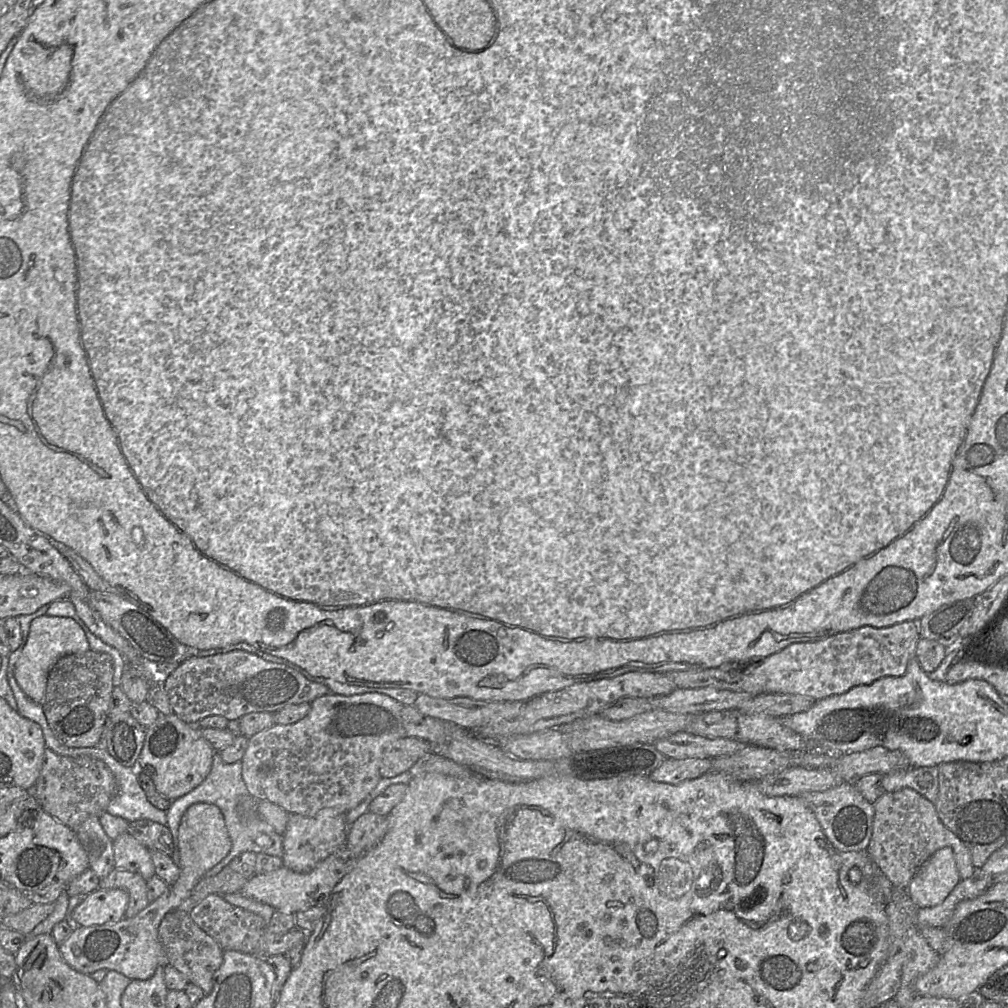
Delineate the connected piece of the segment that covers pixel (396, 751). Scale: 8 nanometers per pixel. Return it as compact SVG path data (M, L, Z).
M404 737L391 743L383 752L379 772L381 777L394 777L409 769L425 754L433 751L433 746L426 740L418 737Z

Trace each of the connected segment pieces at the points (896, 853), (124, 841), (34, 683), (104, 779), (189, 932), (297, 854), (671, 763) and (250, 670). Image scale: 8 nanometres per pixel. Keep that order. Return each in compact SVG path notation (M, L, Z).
M903 788L895 792L884 792L873 805L873 830L866 851L893 888L907 890L919 868L933 853L944 847L952 849L960 879L973 874L969 849L941 822L934 803L911 788Z
M129 833L113 840L113 852L115 868L137 873L145 881L155 875L151 851Z
M44 615L34 619L25 647L16 663L15 678L23 692L43 706L49 672L63 656L90 650L89 642L81 627L69 617Z
M45 748L44 763L32 794L42 810L74 832L87 818L105 812L116 793L116 779L103 761L89 756L62 756Z
M171 910L162 919L158 928L159 940L168 958L168 966L182 973L189 983L199 986L205 995L214 987L214 974L223 962L224 950L204 932L184 910Z
M334 808L322 809L313 816L290 814L282 834L283 866L298 873L309 872L319 862L346 846L349 827L346 822L346 813Z
M666 758L666 760L651 773L649 778L655 782L679 784L709 772L711 765L710 758Z
M244 650L207 657L190 655L167 677L162 686L169 697L173 713L191 725L211 715L220 715L233 721L252 712L274 713L289 705L311 703L331 693L326 685L312 682L292 668L268 662Z

